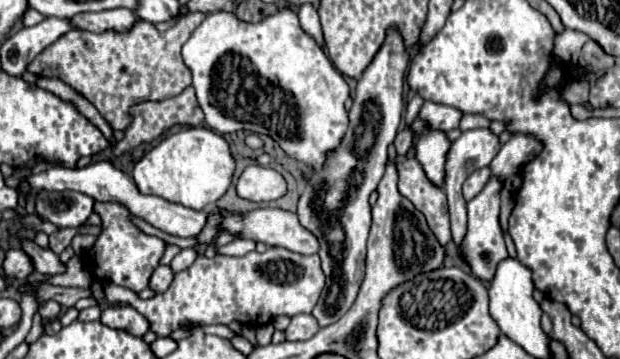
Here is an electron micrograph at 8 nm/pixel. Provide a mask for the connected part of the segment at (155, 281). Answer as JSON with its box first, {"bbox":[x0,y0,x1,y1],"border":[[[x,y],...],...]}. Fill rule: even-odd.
{"bbox":[149,266,173,294],"border":[[[157,266],[155,272],[153,272],[153,276],[151,276],[151,280],[149,280],[149,288],[151,288],[153,292],[157,292],[157,294],[159,294],[159,292],[165,292],[165,290],[169,288],[171,280],[173,280],[171,268],[169,268],[169,266]]]}

